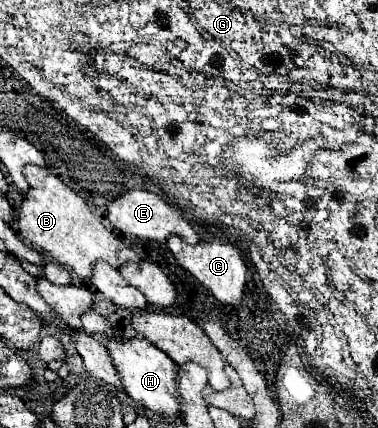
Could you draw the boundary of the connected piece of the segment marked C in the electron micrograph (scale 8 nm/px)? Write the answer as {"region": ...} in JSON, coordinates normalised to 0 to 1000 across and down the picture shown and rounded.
{"region":[[[450,551],[439,561],[450,589],[471,607],[481,626],[492,626],[540,673],[550,673],[571,701],[587,710],[635,710],[651,668],[651,621],[640,607],[640,589],[619,570],[587,565],[524,565],[513,575],[481,565],[471,551]]]}

